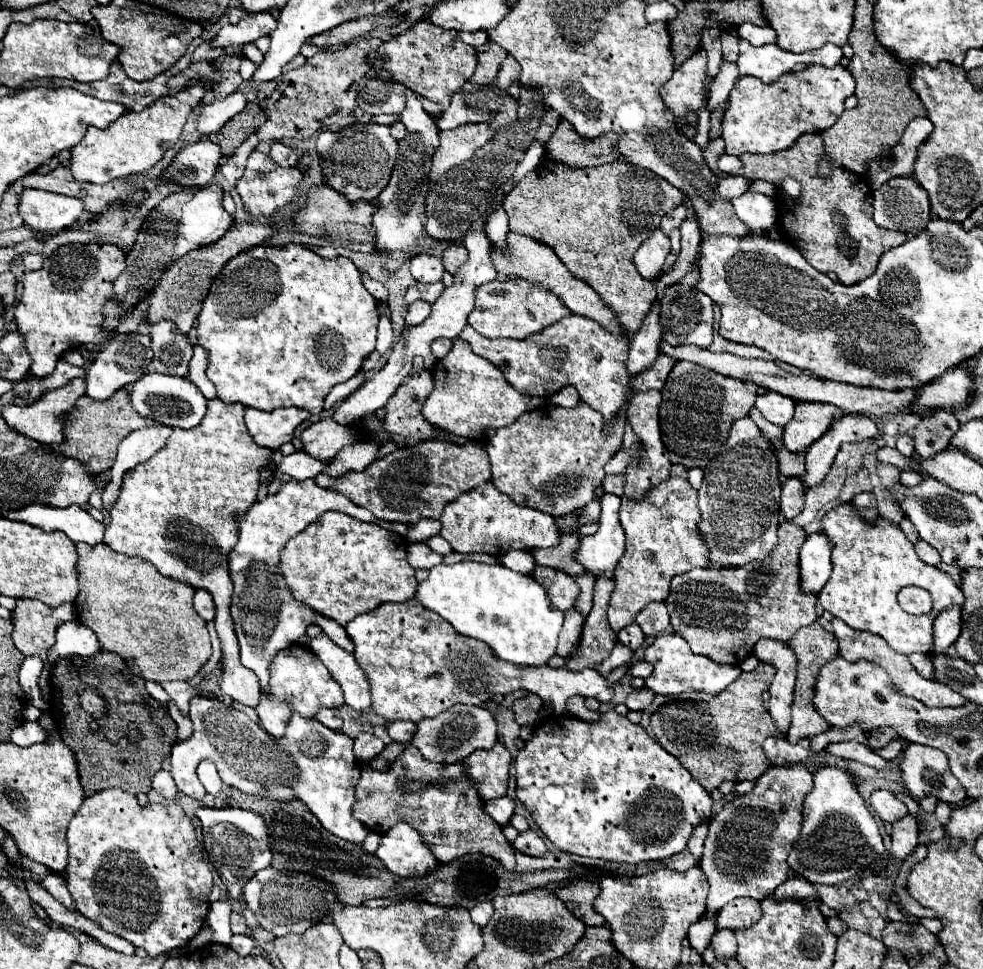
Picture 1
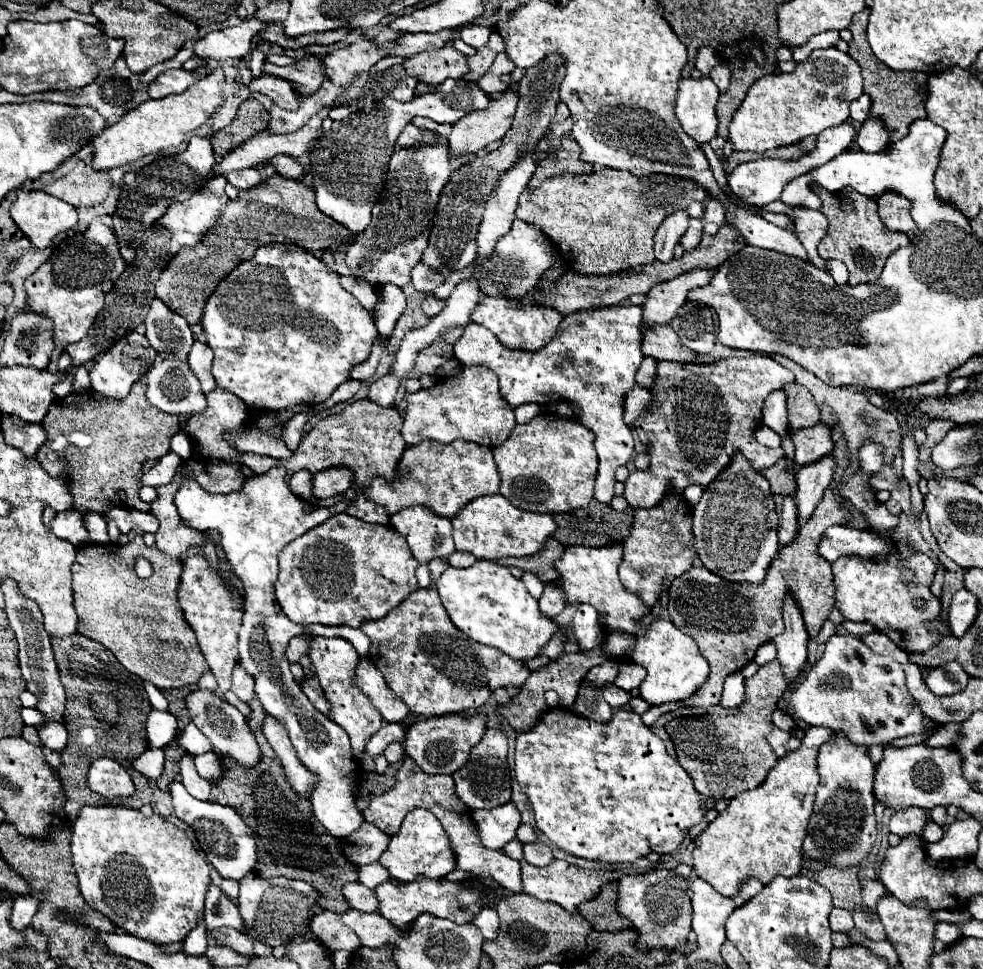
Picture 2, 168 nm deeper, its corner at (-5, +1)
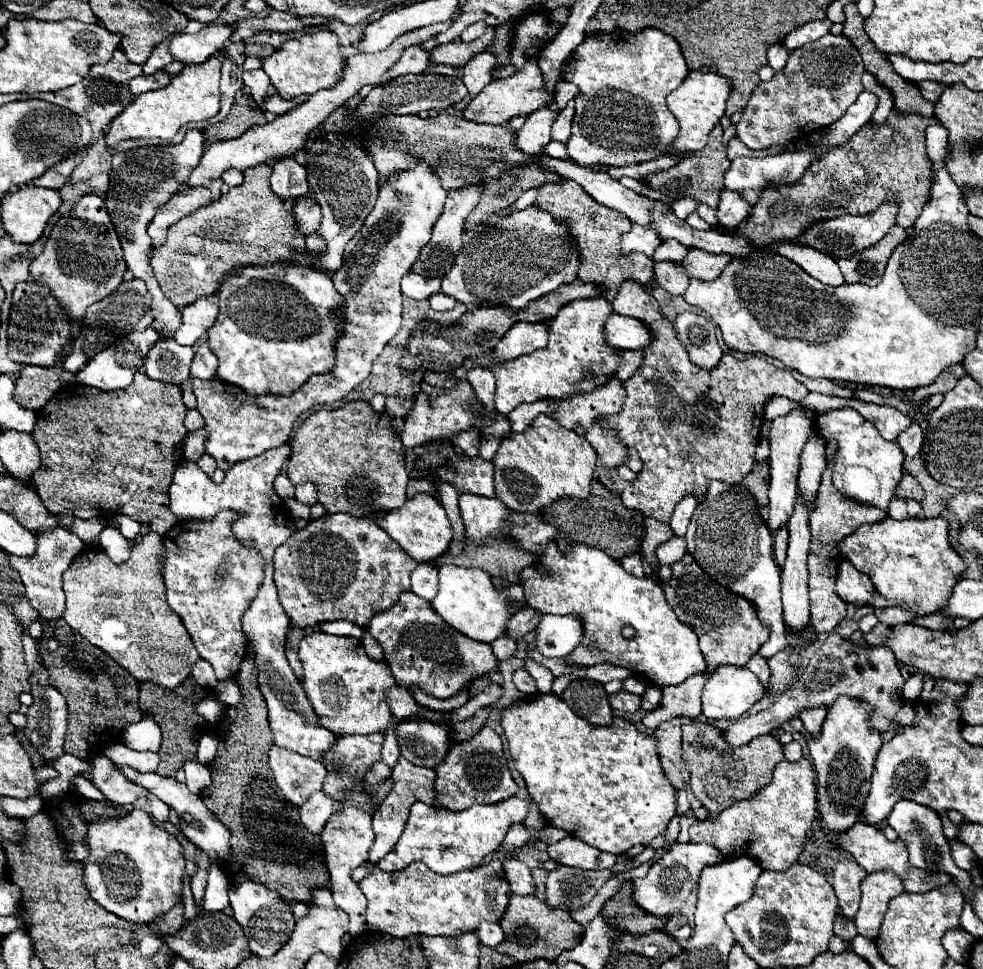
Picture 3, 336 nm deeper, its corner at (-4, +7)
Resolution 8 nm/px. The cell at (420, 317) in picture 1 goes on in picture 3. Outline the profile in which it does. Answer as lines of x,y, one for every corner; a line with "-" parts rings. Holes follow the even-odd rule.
437,292
435,296
429,298
429,304
431,304
433,310
451,310
457,304
457,300
447,296
447,294
443,294
443,292

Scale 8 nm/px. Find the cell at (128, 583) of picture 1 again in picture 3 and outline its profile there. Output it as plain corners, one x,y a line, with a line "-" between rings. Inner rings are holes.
151,532
143,536
141,544
135,544
131,556
125,564
113,564
103,550
87,548
75,556
69,570
63,574
63,590
67,594
67,610
63,620
87,638
93,646
99,646
107,652
117,664
127,668
137,680
149,680
163,688
177,688
189,674
193,664
199,660
185,624
179,620
177,612
171,612
171,606
165,598
163,584
163,560
165,560
163,536

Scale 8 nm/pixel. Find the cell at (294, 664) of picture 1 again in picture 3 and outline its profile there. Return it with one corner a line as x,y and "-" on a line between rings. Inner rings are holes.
279,746
269,750
269,766
279,790
295,806
301,806
313,792
321,790
327,776
321,762

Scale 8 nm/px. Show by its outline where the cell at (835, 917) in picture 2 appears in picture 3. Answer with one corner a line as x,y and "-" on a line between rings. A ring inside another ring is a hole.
837,914
833,924
835,924
835,934
837,934
837,936
841,936
841,938
845,938
845,940
853,940
853,938
857,936
855,924
853,924
849,918
845,918
843,914

